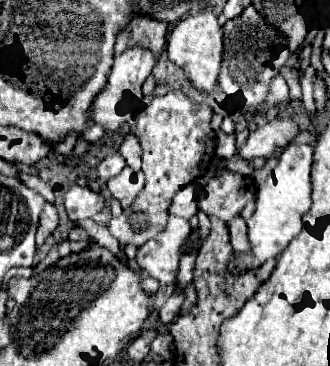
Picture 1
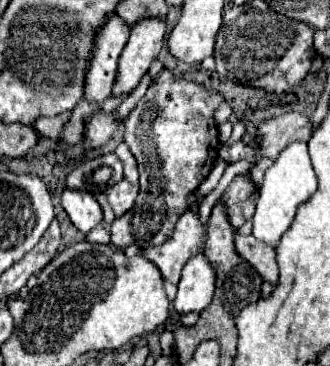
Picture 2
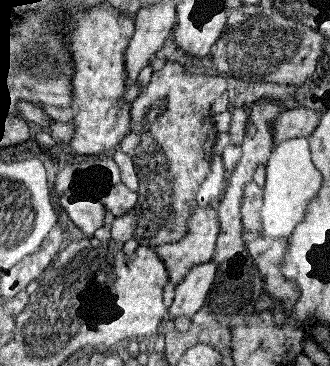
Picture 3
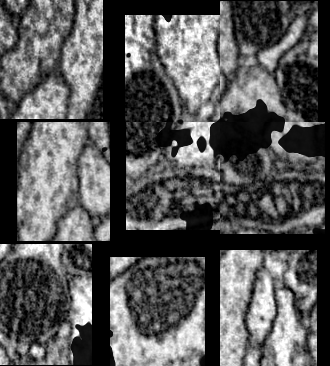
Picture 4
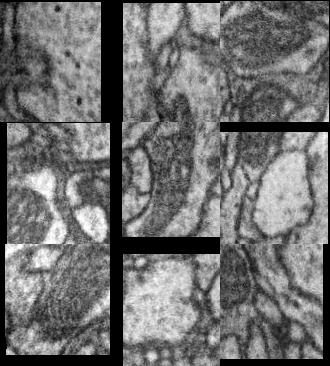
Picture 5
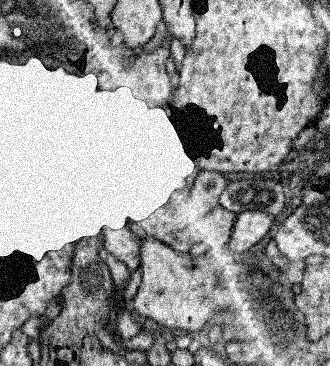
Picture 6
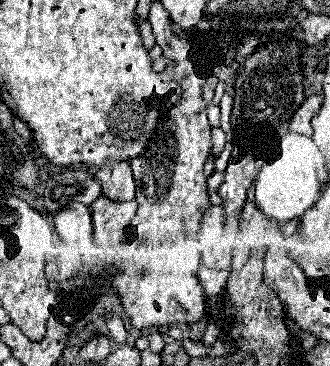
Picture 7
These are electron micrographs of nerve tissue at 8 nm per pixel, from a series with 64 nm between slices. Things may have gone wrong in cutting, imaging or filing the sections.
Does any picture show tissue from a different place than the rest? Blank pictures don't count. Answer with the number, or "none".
4

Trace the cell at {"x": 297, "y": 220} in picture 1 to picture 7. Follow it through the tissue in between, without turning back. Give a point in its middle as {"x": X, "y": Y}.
{"x": 286, "y": 188}

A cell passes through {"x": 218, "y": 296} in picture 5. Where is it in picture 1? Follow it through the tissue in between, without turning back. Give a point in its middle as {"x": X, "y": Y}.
{"x": 169, "y": 312}

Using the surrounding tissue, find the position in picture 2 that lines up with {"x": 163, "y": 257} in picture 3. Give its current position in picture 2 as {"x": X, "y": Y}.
{"x": 163, "y": 258}

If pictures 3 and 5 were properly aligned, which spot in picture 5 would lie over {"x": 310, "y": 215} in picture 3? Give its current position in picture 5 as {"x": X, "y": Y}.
{"x": 296, "y": 224}

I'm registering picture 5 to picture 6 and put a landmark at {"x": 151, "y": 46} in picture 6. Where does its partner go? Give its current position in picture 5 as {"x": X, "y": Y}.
{"x": 194, "y": 33}

